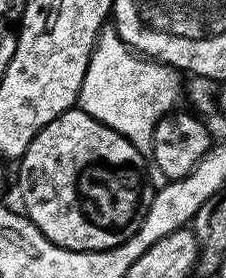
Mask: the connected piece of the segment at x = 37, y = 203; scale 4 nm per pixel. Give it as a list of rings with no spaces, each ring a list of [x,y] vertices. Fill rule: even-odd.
[[[80,109],[64,111],[62,115],[55,117],[55,121],[51,121],[51,125],[47,125],[41,130],[31,141],[25,154],[21,156],[19,166],[21,168],[17,171],[17,187],[21,190],[21,203],[25,206],[23,208],[24,214],[52,243],[64,247],[67,251],[106,251],[123,241],[127,241],[131,237],[131,233],[135,233],[135,229],[139,229],[139,225],[149,208],[149,202],[153,199],[146,156],[142,155],[139,149],[135,149],[135,145],[131,145],[131,141],[127,141],[107,125],[95,121],[88,113]]]

